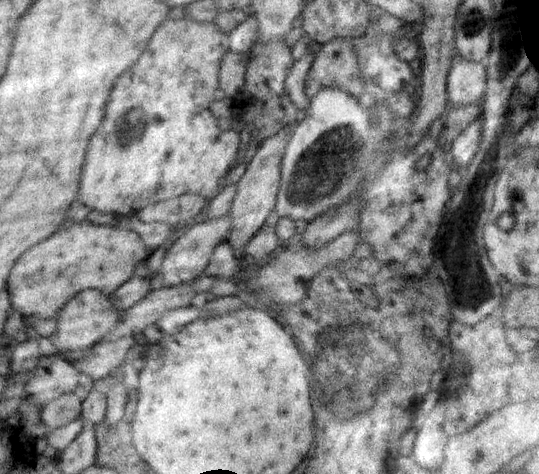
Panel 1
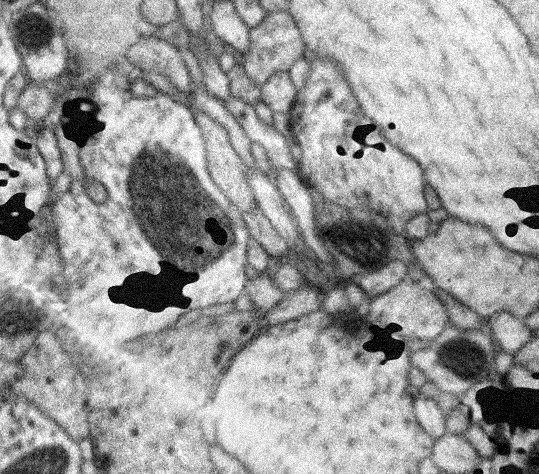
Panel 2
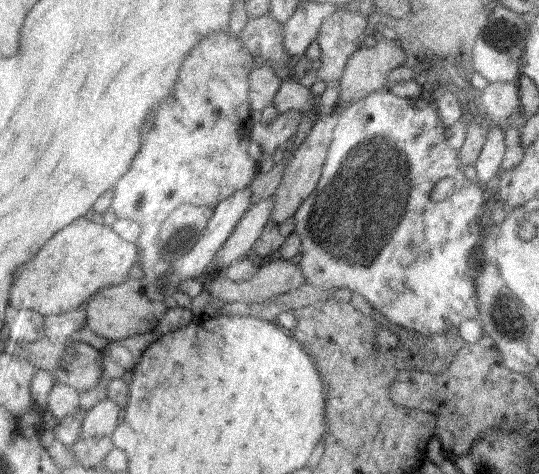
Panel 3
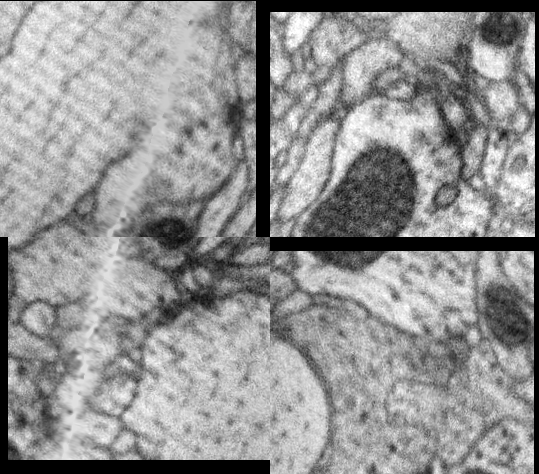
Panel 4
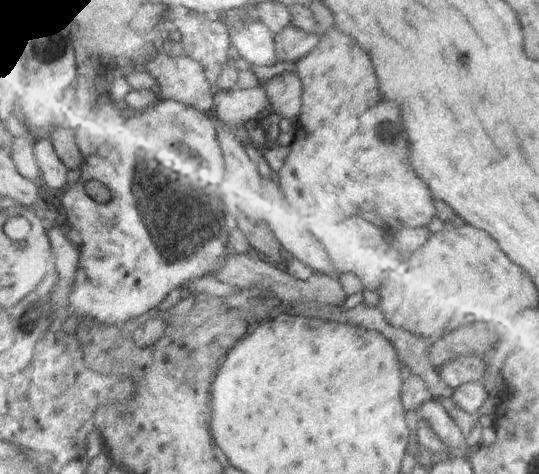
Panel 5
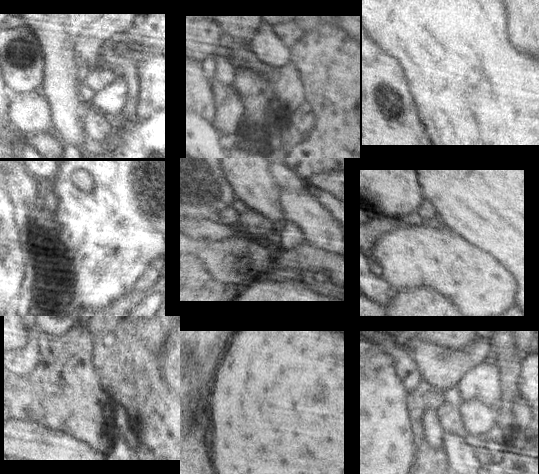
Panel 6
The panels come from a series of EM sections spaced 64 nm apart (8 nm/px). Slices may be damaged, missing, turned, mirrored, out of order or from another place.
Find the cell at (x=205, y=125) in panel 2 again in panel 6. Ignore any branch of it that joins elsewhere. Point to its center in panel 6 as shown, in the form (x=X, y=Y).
(x=248, y=174)

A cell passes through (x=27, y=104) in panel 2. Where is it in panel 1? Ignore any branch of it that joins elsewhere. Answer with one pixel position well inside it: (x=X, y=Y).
(x=466, y=82)

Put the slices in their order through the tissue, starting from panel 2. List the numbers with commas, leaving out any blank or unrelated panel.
2, 4, 3, 5, 6, 1

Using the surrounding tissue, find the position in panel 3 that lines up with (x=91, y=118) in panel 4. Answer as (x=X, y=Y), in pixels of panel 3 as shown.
(x=109, y=113)

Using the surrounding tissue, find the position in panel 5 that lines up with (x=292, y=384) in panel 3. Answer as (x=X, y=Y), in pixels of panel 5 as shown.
(x=239, y=380)

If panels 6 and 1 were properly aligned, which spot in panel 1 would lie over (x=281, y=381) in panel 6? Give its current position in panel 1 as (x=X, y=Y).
(x=244, y=366)

